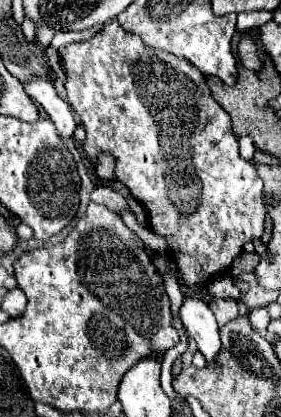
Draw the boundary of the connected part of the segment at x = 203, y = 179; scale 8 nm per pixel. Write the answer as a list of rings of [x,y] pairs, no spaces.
[[[117,20],[109,22],[95,38],[91,38],[89,42],[77,42],[77,44],[69,44],[65,48],[59,48],[59,56],[61,56],[61,62],[65,66],[65,72],[67,72],[67,94],[69,94],[69,104],[73,106],[73,110],[79,114],[83,126],[85,126],[85,132],[87,132],[87,138],[85,138],[85,152],[91,160],[97,158],[99,152],[109,152],[117,158],[117,180],[121,180],[129,190],[131,194],[147,208],[149,212],[149,224],[151,224],[151,230],[155,234],[163,234],[167,238],[167,244],[169,244],[169,250],[179,266],[179,274],[181,274],[181,280],[185,284],[201,284],[205,280],[209,280],[213,274],[219,274],[219,272],[225,272],[231,262],[241,254],[243,250],[243,244],[245,242],[251,242],[253,238],[259,238],[261,232],[263,232],[263,222],[265,222],[265,206],[263,206],[263,182],[261,178],[257,176],[255,168],[253,168],[253,162],[247,162],[239,156],[239,150],[237,150],[237,136],[233,134],[231,130],[231,118],[229,114],[213,100],[211,96],[211,90],[205,82],[205,74],[201,70],[197,70],[191,62],[187,60],[181,60],[173,54],[167,54],[163,50],[153,50],[149,46],[143,44],[141,38],[137,38],[135,34],[129,34],[125,32]]]

